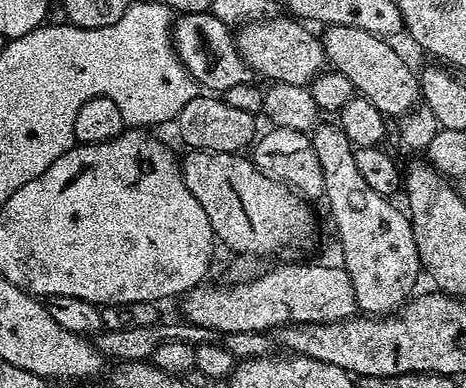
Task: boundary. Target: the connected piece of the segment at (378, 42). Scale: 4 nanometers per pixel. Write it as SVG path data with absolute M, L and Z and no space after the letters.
M336 24L326 25L321 32L323 53L327 56L327 64L334 71L344 75L352 83L354 91L360 97L367 99L377 110L383 112L384 117L391 118L391 116L395 116L395 118L402 118L420 103L420 77L417 75L416 69L411 69L399 57L397 49L390 48L381 37L375 35L374 31L366 32L349 26L337 26Z

